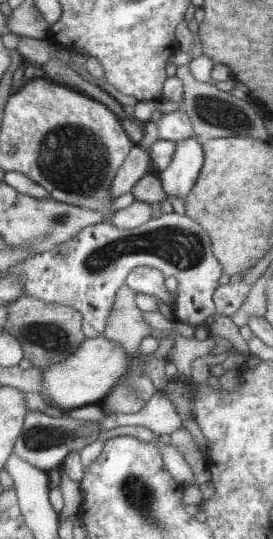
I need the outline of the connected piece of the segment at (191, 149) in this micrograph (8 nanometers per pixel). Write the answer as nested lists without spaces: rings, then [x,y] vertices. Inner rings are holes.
[[[193,135],[176,143],[171,163],[159,173],[166,195],[184,199],[193,189],[204,164],[202,144]]]

